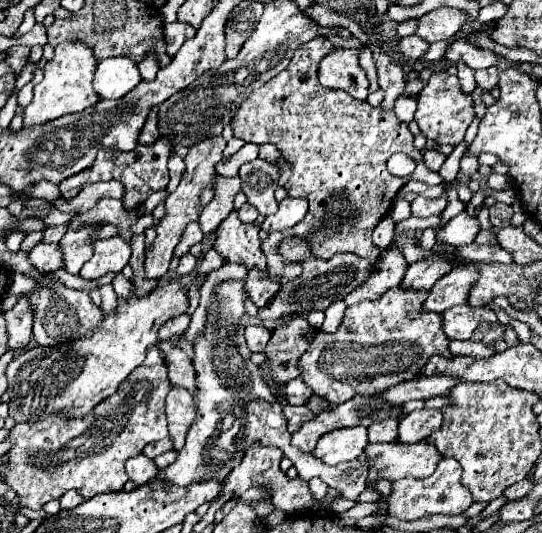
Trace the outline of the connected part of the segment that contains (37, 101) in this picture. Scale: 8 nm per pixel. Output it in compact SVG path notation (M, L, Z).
M60 43L54 51L54 57L44 65L44 79L34 87L34 99L24 109L24 127L36 127L50 123L66 113L78 113L86 107L92 107L98 101L98 95L92 89L92 75L98 61L84 43Z

